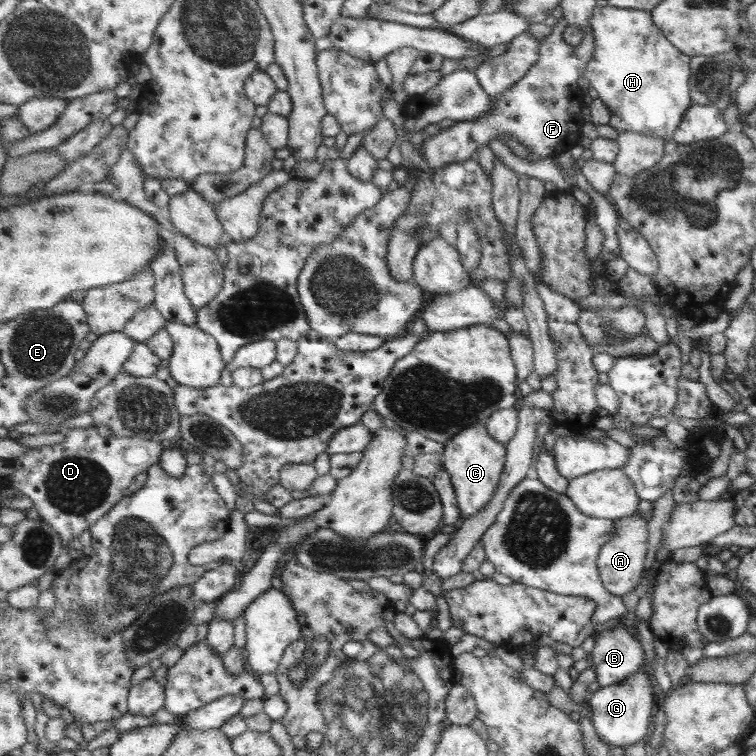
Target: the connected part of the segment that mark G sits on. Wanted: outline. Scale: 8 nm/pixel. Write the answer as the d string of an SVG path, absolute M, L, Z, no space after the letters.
M643 666L637 669L627 681L599 687L591 694L588 707L592 711L593 728L606 747L609 744L627 748L645 738L649 716L653 710L653 690L649 684L649 674L645 672L646 668L647 666Z

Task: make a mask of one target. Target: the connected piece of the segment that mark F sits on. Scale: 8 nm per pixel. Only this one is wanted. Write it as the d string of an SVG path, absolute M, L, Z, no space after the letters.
M563 20L554 25L553 32L540 40L540 57L535 66L513 88L492 99L493 110L474 121L458 121L441 129L435 136L426 138L420 157L437 169L455 162L476 158L477 150L493 142L497 136L512 136L528 146L536 158L544 159L554 154L570 151L580 144L583 124L588 120L584 107L586 90L579 88L579 80L593 58L595 39L593 31L585 33L579 45L565 42Z

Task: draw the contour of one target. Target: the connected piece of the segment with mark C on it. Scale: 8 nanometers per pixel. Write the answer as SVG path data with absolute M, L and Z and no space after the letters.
M486 422L471 425L448 440L441 460L444 468L451 475L463 519L485 510L495 497L504 474L507 457L506 446L497 442L497 439L489 432Z

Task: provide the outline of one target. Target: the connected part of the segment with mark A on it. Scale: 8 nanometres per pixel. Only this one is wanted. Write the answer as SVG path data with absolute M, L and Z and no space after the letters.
M637 512L615 519L616 530L612 536L612 540L604 542L597 556L597 571L600 581L613 597L621 598L625 592L629 592L639 576L641 576L641 568L643 568L643 560L645 560L645 542L647 542L647 520L643 520L643 516Z

